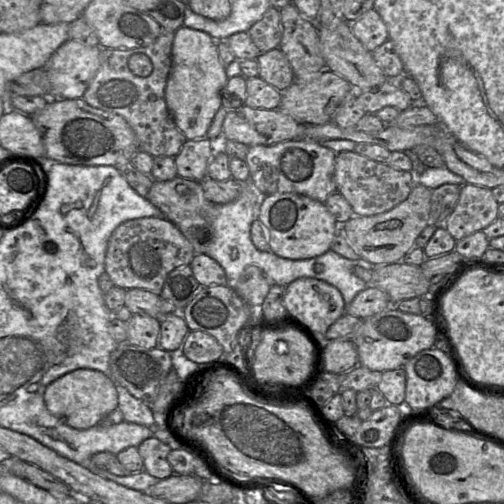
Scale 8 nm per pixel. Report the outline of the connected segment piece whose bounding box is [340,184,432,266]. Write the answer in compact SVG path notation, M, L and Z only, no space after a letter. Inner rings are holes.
M416 184L407 199L391 210L373 216L354 215L340 226L340 231L360 258L371 262L374 266L401 262L430 223L431 194L431 189Z

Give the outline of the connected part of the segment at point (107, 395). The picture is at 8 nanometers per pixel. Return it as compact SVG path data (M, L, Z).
M76 369L51 382L43 399L47 410L62 423L78 429L89 429L116 411L118 394L113 381L104 373L93 369Z

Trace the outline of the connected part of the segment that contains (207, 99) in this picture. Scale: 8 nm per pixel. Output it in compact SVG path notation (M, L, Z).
M184 26L176 30L165 101L175 125L187 140L206 138L210 124L222 106L221 91L228 80L225 69L219 59L217 41L210 35Z

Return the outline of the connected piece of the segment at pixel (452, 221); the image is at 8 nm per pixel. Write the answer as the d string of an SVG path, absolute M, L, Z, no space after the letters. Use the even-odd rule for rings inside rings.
M465 183L461 186L459 200L443 226L458 241L478 231L483 231L498 218L499 203L491 189Z

